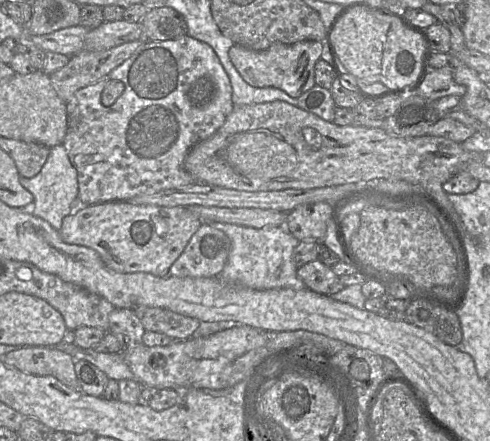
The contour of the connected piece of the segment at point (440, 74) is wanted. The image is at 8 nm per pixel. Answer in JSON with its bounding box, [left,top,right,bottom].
[414,67,466,101]

